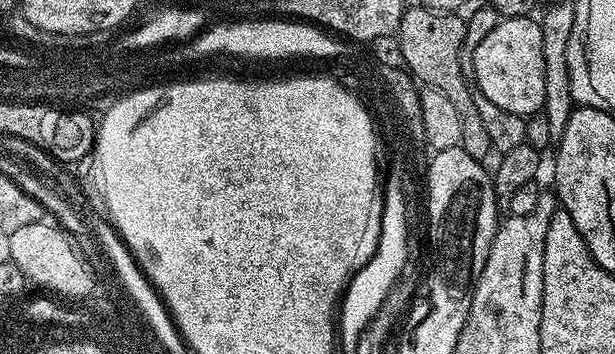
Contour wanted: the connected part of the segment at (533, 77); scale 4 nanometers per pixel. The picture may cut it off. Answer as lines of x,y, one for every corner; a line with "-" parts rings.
522,16
520,18
502,17
495,28
491,28
491,32
487,32
487,36
483,36
483,40
479,40
479,44
472,47
473,54
473,74
471,70
471,78
475,83
476,89
483,92
483,96
487,96
487,100
491,100
491,104
499,104
499,108
503,108
507,112
515,112
522,116
528,116
540,111
545,104
545,69
543,68
543,32
541,31
540,21
534,20
532,17

